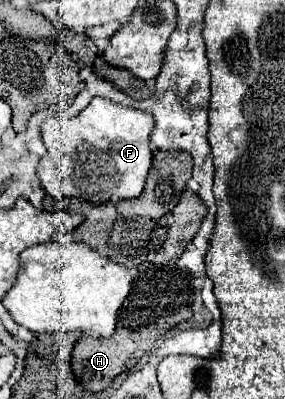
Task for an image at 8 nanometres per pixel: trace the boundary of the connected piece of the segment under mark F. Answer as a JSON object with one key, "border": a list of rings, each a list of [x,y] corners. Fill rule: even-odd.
{"border":[[[96,96],[78,116],[64,118],[62,114],[54,114],[44,120],[42,140],[48,148],[48,152],[46,152],[46,156],[40,158],[36,174],[40,176],[44,188],[48,192],[52,192],[54,196],[76,196],[76,198],[90,200],[94,204],[104,204],[106,200],[118,202],[118,200],[126,200],[126,198],[136,198],[136,196],[140,196],[146,174],[152,166],[152,152],[150,152],[150,138],[148,138],[152,128],[154,128],[154,118],[150,114],[136,110],[134,106],[126,106],[124,102],[112,102],[112,100]],[[106,132],[108,132],[108,152],[80,156],[80,150],[90,150],[90,140],[94,136],[102,138]]]}

